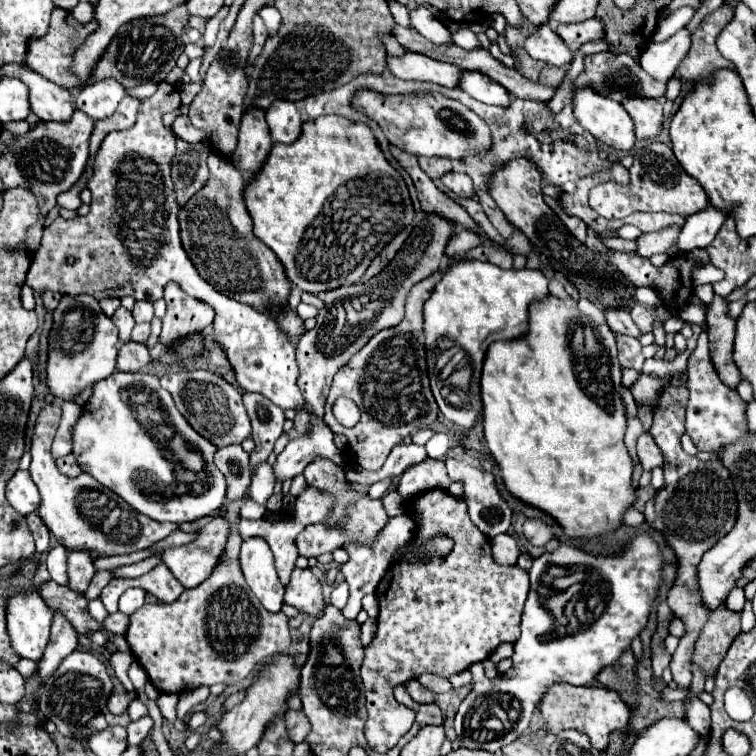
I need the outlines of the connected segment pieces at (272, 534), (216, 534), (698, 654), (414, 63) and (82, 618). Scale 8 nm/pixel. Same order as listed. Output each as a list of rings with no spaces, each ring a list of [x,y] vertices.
[[[310,486],[310,488],[306,488],[306,490],[296,498],[294,510],[282,514],[278,522],[270,522],[270,520],[266,520],[266,518],[260,518],[260,520],[244,520],[244,518],[242,518],[242,522],[240,522],[242,540],[252,538],[252,536],[262,536],[262,538],[268,542],[270,550],[274,552],[274,563],[276,572],[278,572],[278,578],[280,578],[280,582],[286,586],[288,580],[290,580],[290,572],[292,572],[292,568],[296,566],[296,558],[300,556],[300,554],[298,554],[298,548],[296,548],[296,544],[294,544],[294,538],[298,536],[298,532],[302,532],[304,526],[316,524],[316,522],[326,522],[326,520],[330,518],[332,510],[334,510],[334,496],[328,494],[328,492],[324,492],[324,490],[318,490],[318,488],[312,488],[312,486]]]
[[[214,516],[212,522],[200,530],[200,536],[192,544],[164,550],[162,562],[182,582],[184,588],[194,588],[202,584],[206,576],[210,576],[218,560],[218,552],[222,552],[226,544],[226,532],[226,520]]]
[[[719,607],[710,613],[710,620],[702,628],[692,662],[700,666],[706,678],[714,676],[722,656],[730,648],[730,642],[740,632],[738,612],[732,612],[727,607]]]
[[[406,50],[402,56],[386,56],[386,64],[394,76],[404,80],[428,80],[448,88],[458,86],[460,68],[454,68],[454,64],[438,62],[418,52]]]
[[[48,580],[38,586],[38,594],[46,602],[46,606],[64,614],[72,622],[76,632],[88,634],[90,630],[100,630],[100,626],[92,620],[86,610],[88,600],[84,596],[76,596],[76,592],[72,592],[68,586],[62,588],[60,584]]]

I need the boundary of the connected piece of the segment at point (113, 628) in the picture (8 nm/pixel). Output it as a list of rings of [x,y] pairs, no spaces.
[[[122,612],[108,614],[108,618],[106,618],[106,622],[104,622],[104,628],[108,628],[110,632],[116,632],[116,634],[126,634],[128,616],[124,616]]]

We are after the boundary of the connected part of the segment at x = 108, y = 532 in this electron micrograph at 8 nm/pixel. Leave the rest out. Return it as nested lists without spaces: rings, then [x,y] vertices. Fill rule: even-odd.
[[[46,404],[40,410],[34,426],[32,444],[30,444],[30,454],[32,454],[30,476],[38,486],[42,498],[36,512],[62,546],[74,550],[90,548],[104,556],[112,556],[112,554],[144,550],[150,544],[166,538],[172,530],[176,530],[176,524],[156,522],[152,518],[142,516],[140,512],[130,508],[130,504],[126,504],[120,496],[116,496],[112,490],[98,484],[98,480],[94,480],[90,474],[80,474],[76,478],[64,476],[56,468],[54,458],[50,456],[50,444],[58,428],[58,420],[60,420],[60,406],[54,408],[52,404]]]

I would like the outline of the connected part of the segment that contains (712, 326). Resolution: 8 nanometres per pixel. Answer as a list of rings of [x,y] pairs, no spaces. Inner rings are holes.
[[[716,296],[714,302],[708,304],[706,308],[706,322],[708,322],[712,364],[716,366],[720,380],[736,388],[742,376],[732,358],[732,340],[734,340],[736,320],[728,314],[728,306],[730,302],[724,296]]]

